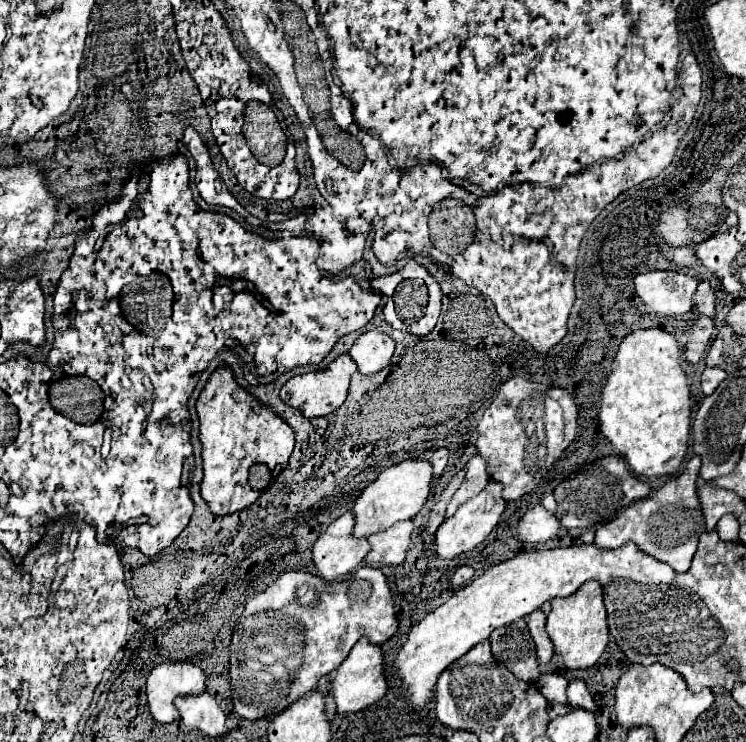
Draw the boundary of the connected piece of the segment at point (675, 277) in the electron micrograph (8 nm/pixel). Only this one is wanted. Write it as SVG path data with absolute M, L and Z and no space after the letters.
M652 270L636 276L634 280L636 294L642 298L642 302L654 312L670 317L693 309L692 297L699 284L700 280L694 276L666 270Z

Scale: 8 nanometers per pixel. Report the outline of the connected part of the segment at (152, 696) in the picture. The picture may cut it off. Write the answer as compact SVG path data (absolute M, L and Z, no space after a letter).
M188 662L158 664L150 672L146 684L152 718L160 724L174 722L178 718L174 698L184 694L202 694L204 690L206 690L206 674L196 664Z

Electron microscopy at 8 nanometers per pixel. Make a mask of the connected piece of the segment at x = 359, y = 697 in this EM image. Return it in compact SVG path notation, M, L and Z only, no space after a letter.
M360 638L354 648L350 650L348 658L338 666L334 680L332 680L332 692L336 700L338 714L346 712L358 712L374 702L378 702L388 692L388 682L384 676L384 652L382 646L370 644L368 638Z

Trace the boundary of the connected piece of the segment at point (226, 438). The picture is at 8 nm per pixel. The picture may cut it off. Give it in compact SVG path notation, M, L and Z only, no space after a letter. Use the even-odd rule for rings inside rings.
M226 366L218 368L210 376L196 402L196 410L200 420L204 462L204 478L200 484L202 498L216 516L240 512L252 506L260 498L260 492L248 486L250 466L266 464L272 470L276 466L286 468L294 448L294 432L282 418L278 418L272 410L240 388L232 376L232 370Z

